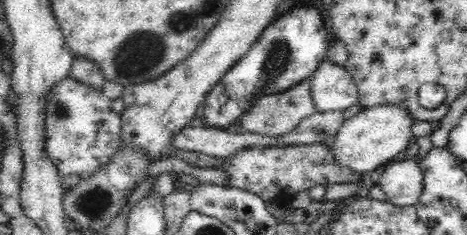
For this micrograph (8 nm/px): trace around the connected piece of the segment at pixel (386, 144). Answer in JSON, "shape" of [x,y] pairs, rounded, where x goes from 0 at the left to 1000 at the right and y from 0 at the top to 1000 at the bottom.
{"shape":[[[831,443],[769,472],[726,532],[702,621],[713,698],[722,715],[747,715],[760,740],[777,740],[837,694],[839,672],[865,643],[880,596],[880,515],[882,502],[861,460]]]}

